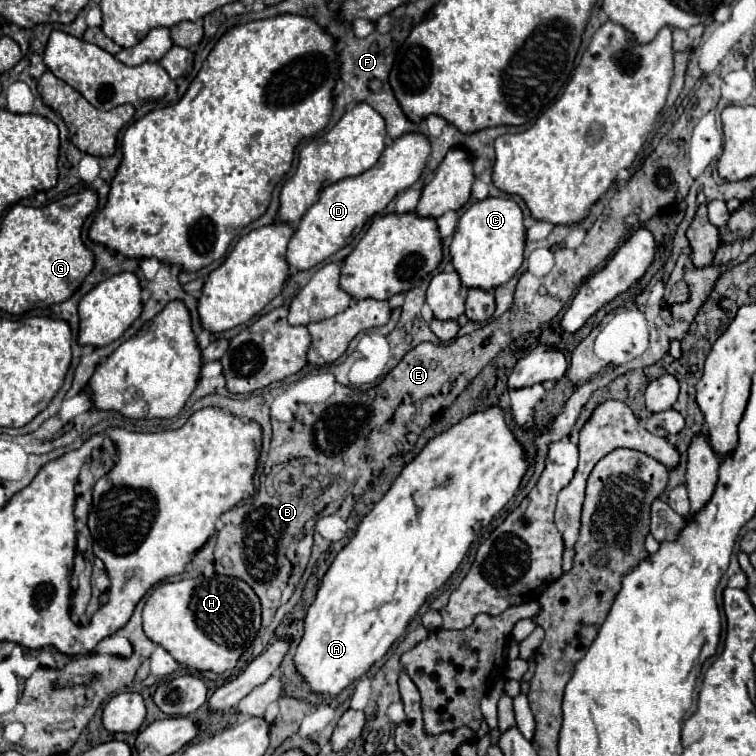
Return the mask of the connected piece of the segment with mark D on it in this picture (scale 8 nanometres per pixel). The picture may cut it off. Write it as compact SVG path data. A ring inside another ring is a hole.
M402 134L382 152L380 160L366 172L342 178L322 190L320 200L308 208L296 224L296 232L288 244L288 264L292 270L308 270L348 244L356 226L366 224L374 214L380 214L388 202L402 190L410 188L422 174L430 156L430 142L424 134Z

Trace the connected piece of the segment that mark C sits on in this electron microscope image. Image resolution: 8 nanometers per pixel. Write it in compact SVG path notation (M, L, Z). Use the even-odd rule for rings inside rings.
M484 198L474 202L460 218L450 244L450 256L460 280L468 288L494 290L508 282L524 260L526 228L524 214L512 198Z

